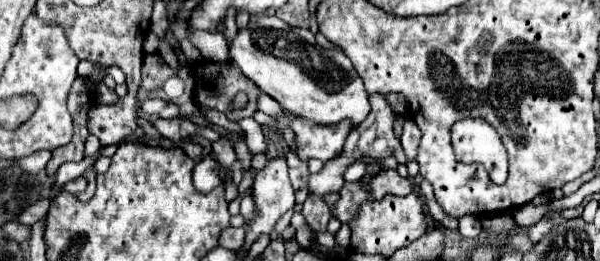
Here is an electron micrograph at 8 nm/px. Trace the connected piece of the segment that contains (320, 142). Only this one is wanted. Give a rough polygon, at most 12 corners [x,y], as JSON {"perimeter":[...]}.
{"perimeter":[[299,117],[295,153],[309,159],[333,159],[343,149],[347,121],[327,129]]}

